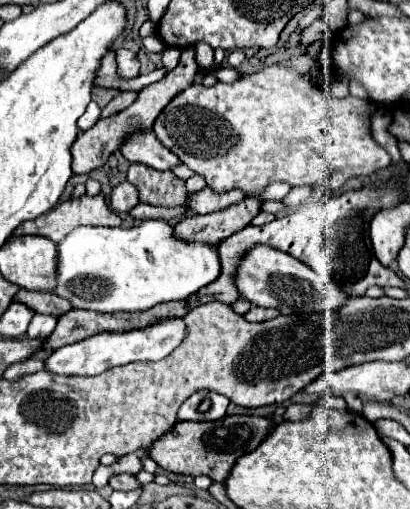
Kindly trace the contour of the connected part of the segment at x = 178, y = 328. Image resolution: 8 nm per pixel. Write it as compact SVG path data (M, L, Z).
M180 317L160 319L154 325L146 325L132 331L120 331L120 333L102 331L96 333L96 337L86 337L78 343L56 349L50 357L46 357L44 371L58 373L58 375L90 377L90 375L100 375L116 365L126 365L134 361L160 361L180 345L182 337L184 337L184 321Z

